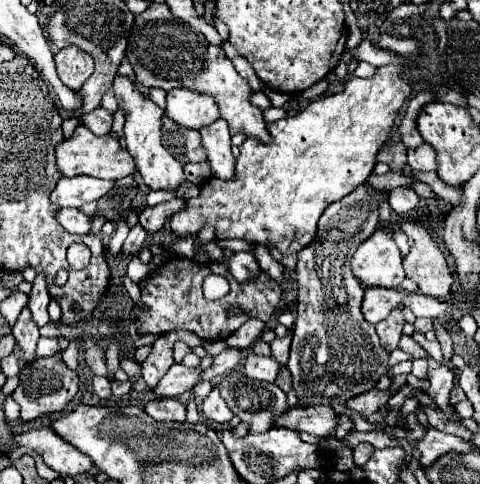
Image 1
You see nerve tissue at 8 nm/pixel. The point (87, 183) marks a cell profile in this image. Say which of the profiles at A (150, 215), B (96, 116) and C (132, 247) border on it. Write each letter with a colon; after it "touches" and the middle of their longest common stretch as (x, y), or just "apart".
A: apart
B: apart
C: apart

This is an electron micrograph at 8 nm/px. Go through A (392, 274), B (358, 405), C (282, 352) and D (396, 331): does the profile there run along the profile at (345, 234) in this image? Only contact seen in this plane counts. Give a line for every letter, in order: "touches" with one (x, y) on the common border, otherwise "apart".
A: touches (353, 255)
B: touches (358, 394)
C: touches (290, 349)
D: touches (379, 340)

